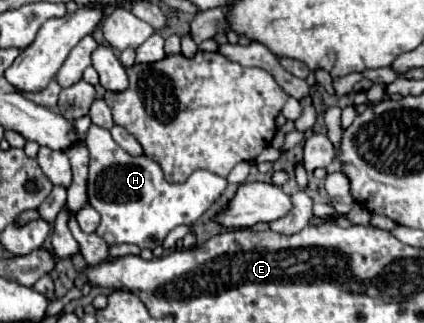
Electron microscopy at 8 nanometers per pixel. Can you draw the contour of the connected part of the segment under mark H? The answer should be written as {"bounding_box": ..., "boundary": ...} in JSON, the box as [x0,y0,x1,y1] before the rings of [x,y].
{"bounding_box":[85,125,227,249],"boundary":[[[91,125],[87,135],[85,135],[85,145],[91,155],[91,165],[89,165],[89,203],[101,213],[101,223],[97,227],[97,235],[107,243],[107,245],[121,245],[121,243],[133,243],[139,249],[155,249],[157,245],[163,243],[167,233],[175,229],[177,225],[193,225],[211,205],[213,201],[223,193],[227,187],[227,181],[215,173],[209,171],[195,171],[185,183],[173,185],[165,181],[161,167],[141,155],[133,157],[127,151],[123,151],[111,137],[111,133],[103,127]]]}

